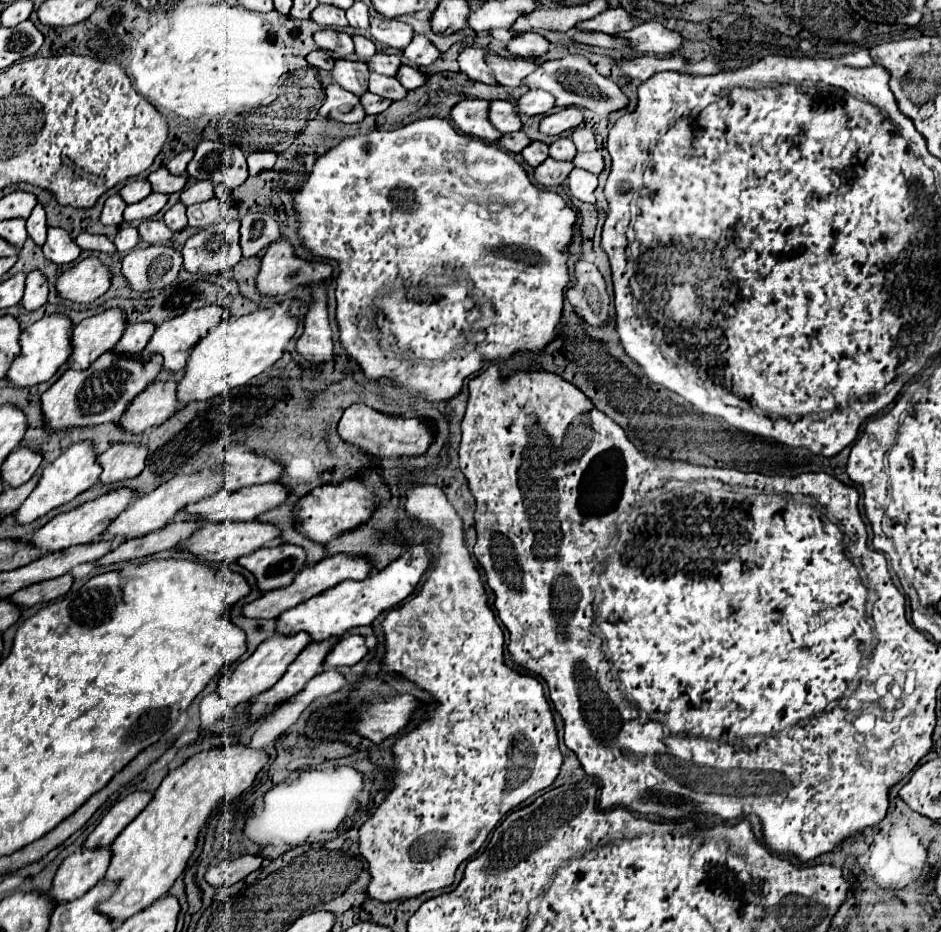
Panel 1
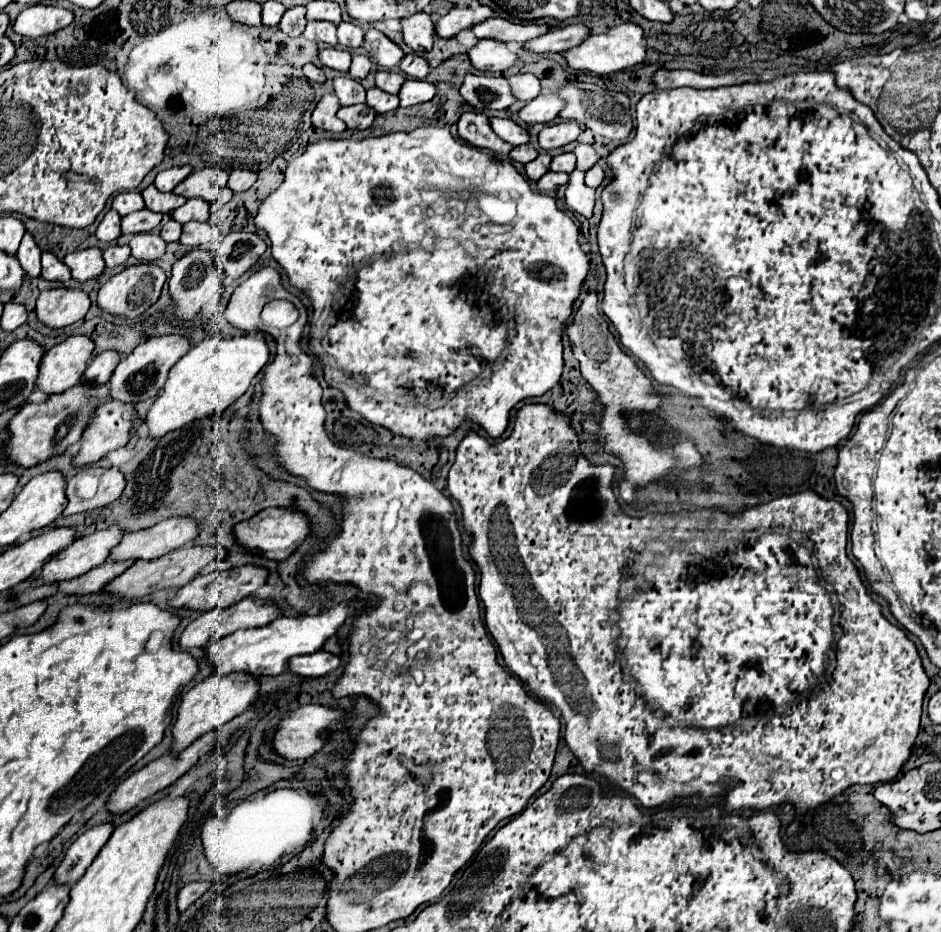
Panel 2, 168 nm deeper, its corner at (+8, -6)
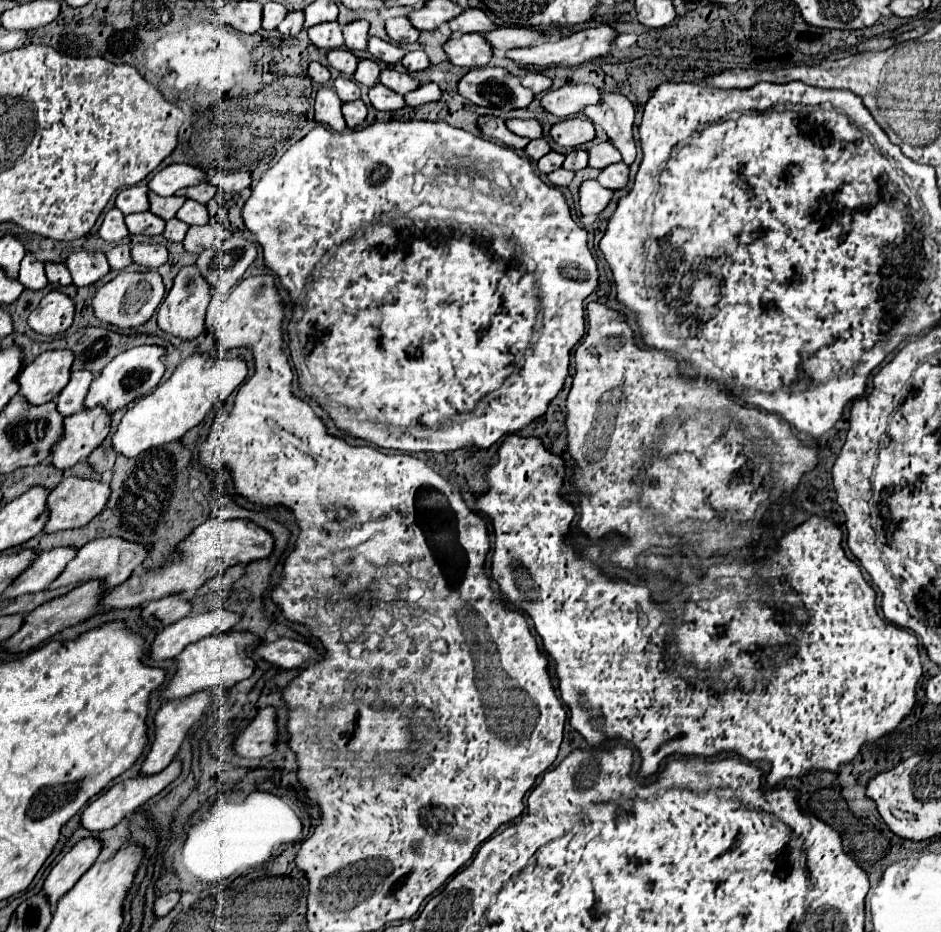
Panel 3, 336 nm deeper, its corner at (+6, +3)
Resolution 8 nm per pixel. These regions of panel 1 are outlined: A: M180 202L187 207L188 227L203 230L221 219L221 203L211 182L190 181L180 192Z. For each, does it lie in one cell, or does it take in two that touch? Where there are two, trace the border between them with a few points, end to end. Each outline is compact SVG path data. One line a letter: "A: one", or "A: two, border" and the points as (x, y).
A: two, border (214, 197), (203, 202), (191, 204), (187, 208)

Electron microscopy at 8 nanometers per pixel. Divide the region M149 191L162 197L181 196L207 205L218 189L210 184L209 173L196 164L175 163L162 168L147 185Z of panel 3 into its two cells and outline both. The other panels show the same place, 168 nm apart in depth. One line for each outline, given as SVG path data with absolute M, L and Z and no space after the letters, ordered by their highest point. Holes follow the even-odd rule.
M175 163L158 171L147 186L158 196L170 197L182 188L203 184L208 179L209 173L196 164Z
M208 179L203 184L182 188L176 192L176 195L183 197L183 199L195 200L199 204L207 205L218 192L216 186L210 184L210 180Z

